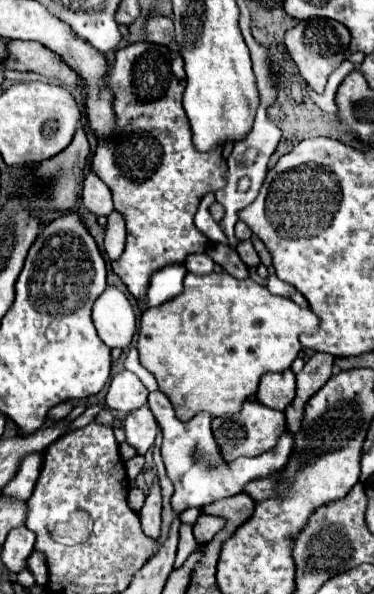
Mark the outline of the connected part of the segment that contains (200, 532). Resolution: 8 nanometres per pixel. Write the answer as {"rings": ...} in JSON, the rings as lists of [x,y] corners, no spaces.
{"rings":[[[202,512],[194,524],[194,538],[198,540],[198,544],[208,544],[214,538],[214,534],[220,532],[224,526],[226,526],[224,518]]]}

